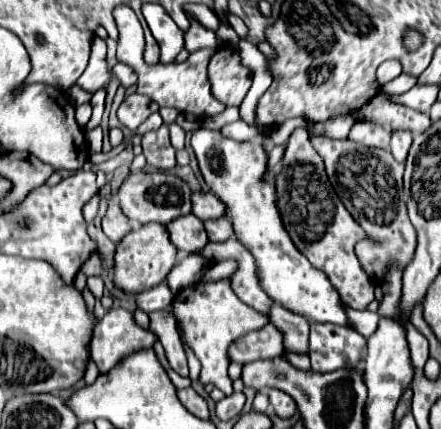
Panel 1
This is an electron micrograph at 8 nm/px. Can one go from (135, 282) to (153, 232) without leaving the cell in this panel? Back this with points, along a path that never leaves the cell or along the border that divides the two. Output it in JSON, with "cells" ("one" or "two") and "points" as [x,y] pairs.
{"cells":"one","points":[[135,279],[153,244]]}

